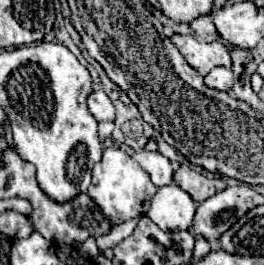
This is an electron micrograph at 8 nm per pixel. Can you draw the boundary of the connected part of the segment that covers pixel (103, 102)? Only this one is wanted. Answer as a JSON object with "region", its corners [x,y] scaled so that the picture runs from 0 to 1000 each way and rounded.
{"region":[[[348,340],[333,362],[333,415],[341,430],[379,460],[379,453],[432,453],[432,400],[417,370],[394,355],[394,340]]]}

